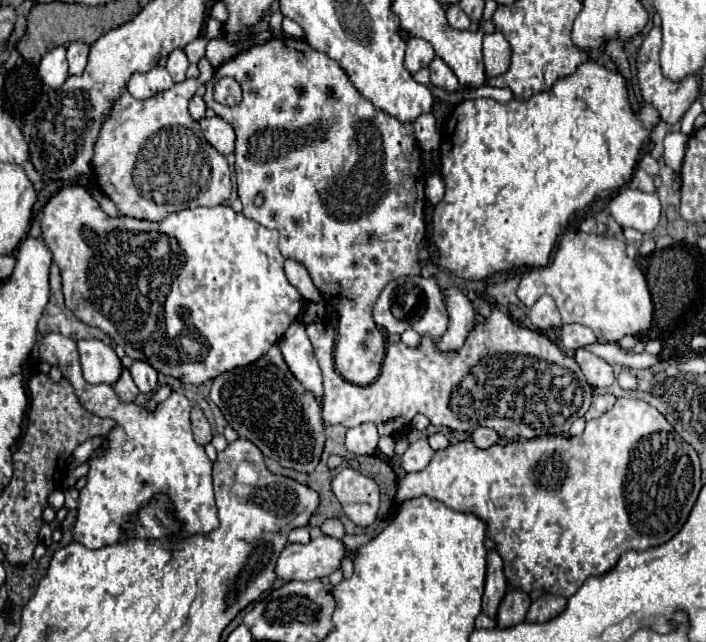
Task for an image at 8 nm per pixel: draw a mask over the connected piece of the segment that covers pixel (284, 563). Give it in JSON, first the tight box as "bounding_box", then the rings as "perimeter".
{"bounding_box":[276,536,344,582],"perimeter":[[[318,536],[310,544],[288,544],[276,562],[276,578],[308,582],[330,576],[340,568],[344,554],[344,544],[330,536]]]}

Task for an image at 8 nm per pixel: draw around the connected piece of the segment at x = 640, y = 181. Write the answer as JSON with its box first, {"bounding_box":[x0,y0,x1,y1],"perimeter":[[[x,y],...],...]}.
{"bounding_box":[628,168,656,192],"perimeter":[[[638,168],[638,170],[634,172],[634,176],[632,176],[632,180],[628,182],[628,186],[630,186],[630,188],[636,188],[636,190],[642,190],[642,192],[654,192],[654,190],[656,190],[652,176],[648,176],[642,168]]]}

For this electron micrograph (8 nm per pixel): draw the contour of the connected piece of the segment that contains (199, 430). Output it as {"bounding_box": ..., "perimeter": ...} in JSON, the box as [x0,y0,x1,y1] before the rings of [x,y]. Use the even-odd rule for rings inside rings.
{"bounding_box":[192,408,212,446],"perimeter":[[[198,408],[192,410],[192,432],[194,432],[194,440],[196,440],[196,444],[200,444],[200,446],[208,444],[210,438],[212,438],[210,424],[208,424],[208,420],[204,418],[202,410],[198,410]]]}

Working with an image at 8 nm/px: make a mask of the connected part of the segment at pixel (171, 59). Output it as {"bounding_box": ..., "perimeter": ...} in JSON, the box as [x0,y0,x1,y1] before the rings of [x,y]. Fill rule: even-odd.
{"bounding_box":[166,48,190,82],"perimeter":[[[176,48],[176,50],[168,56],[166,70],[170,72],[170,76],[172,76],[172,80],[174,80],[174,82],[184,82],[184,80],[186,80],[188,64],[190,64],[190,62],[188,62],[186,54],[184,54],[180,48]]]}

